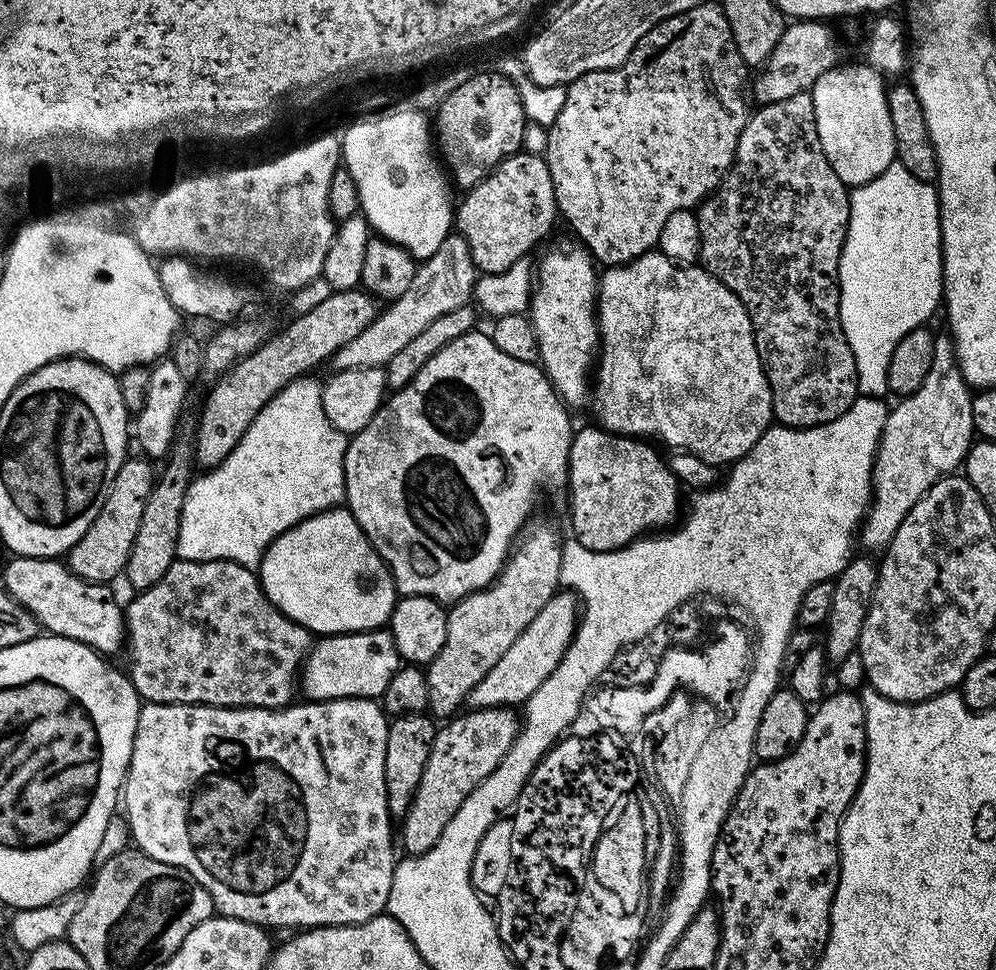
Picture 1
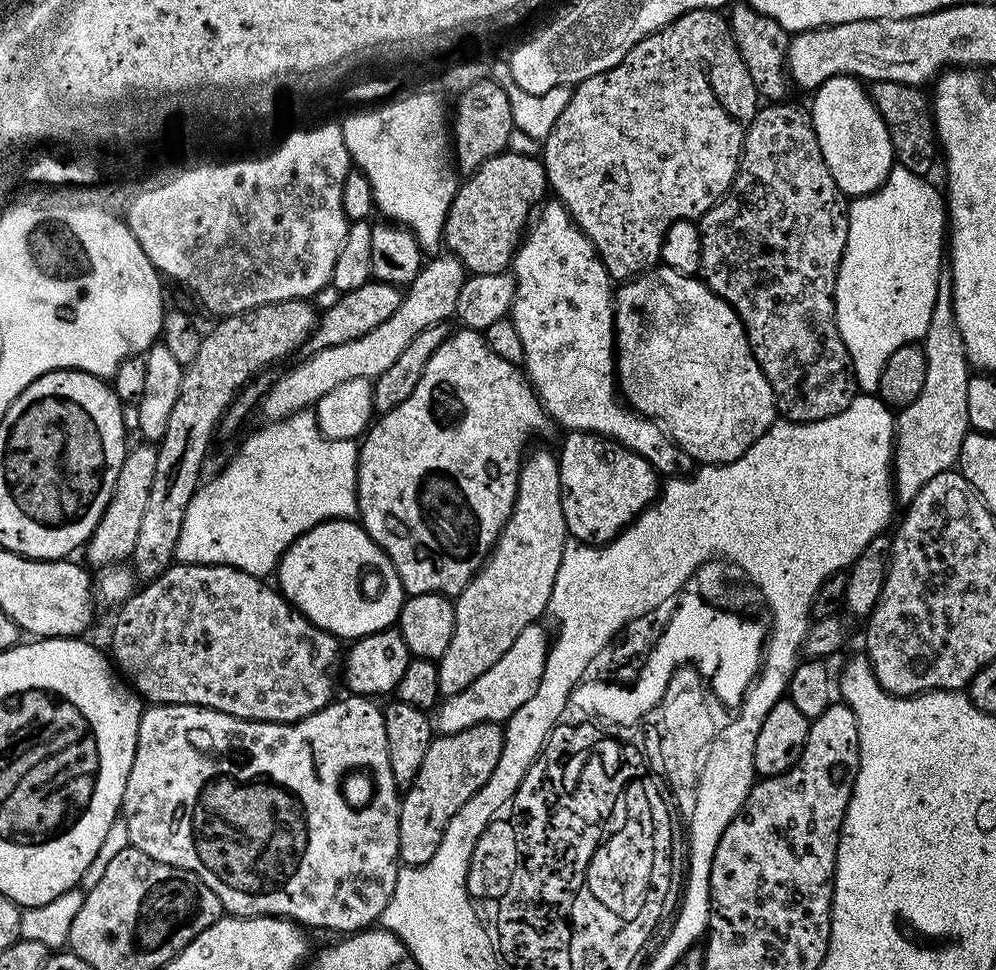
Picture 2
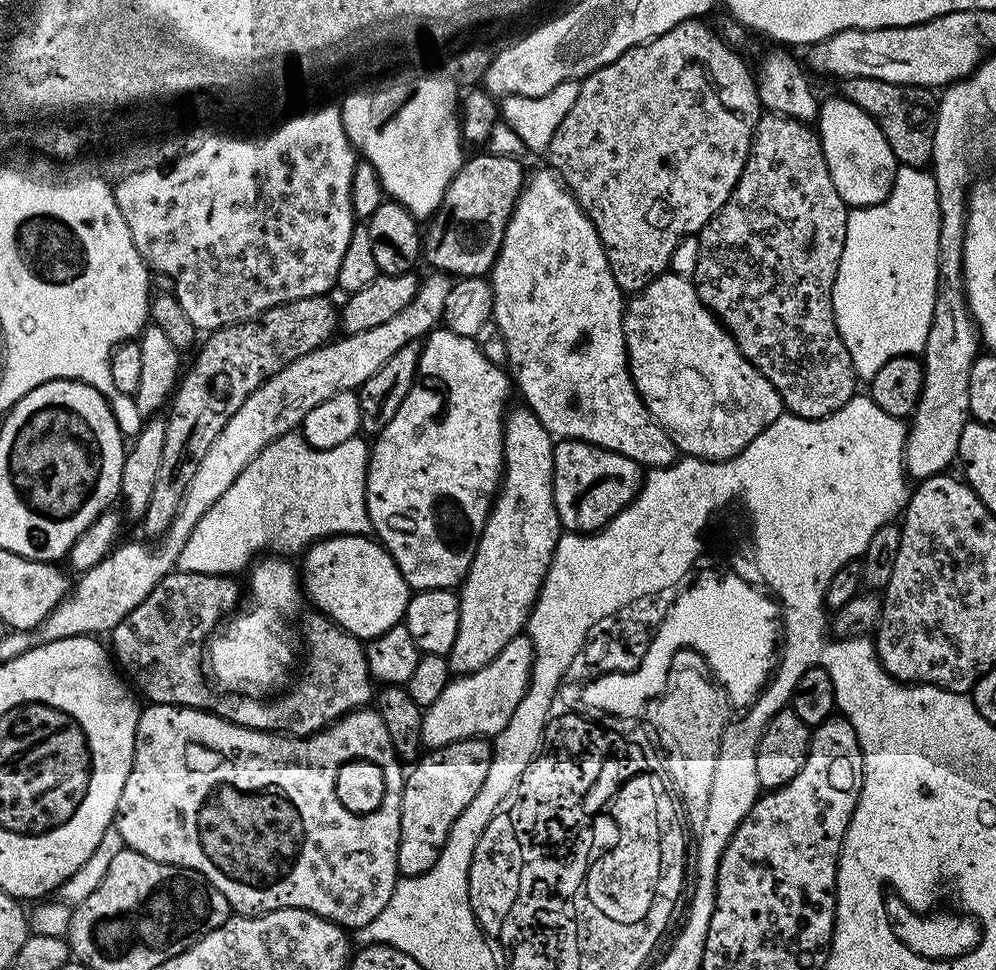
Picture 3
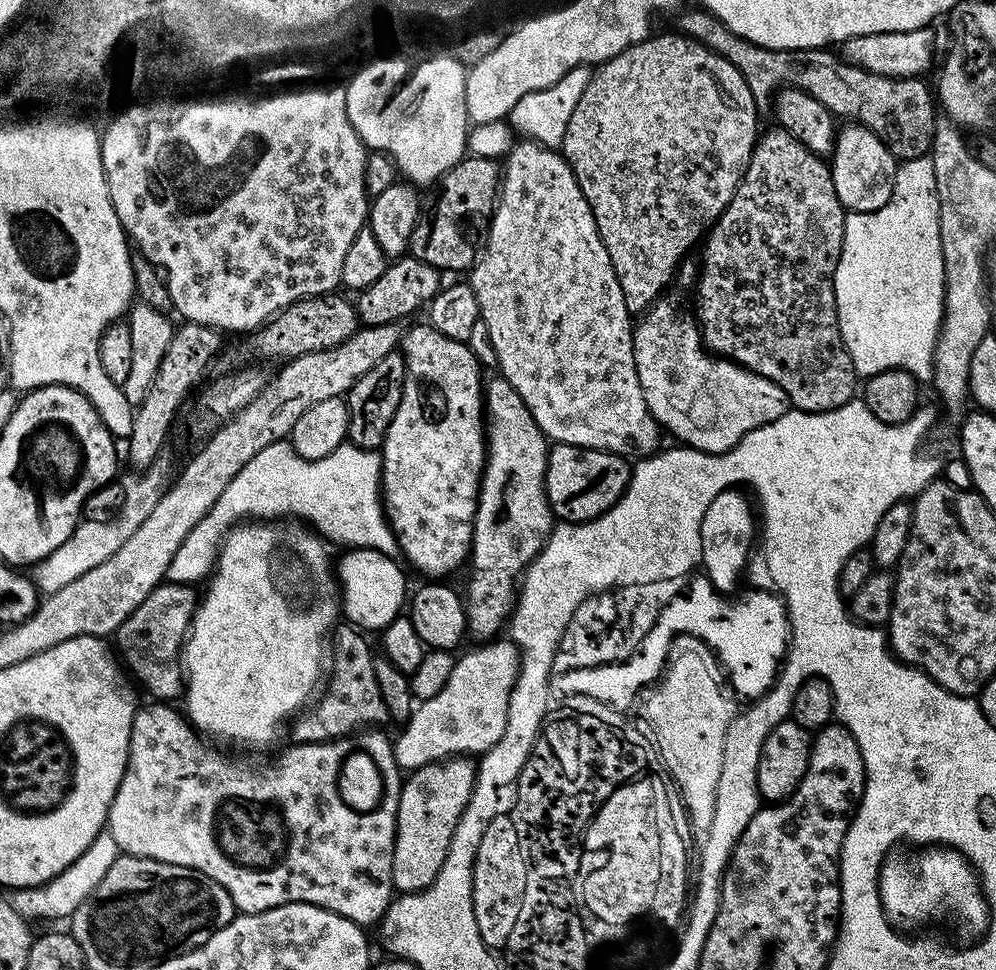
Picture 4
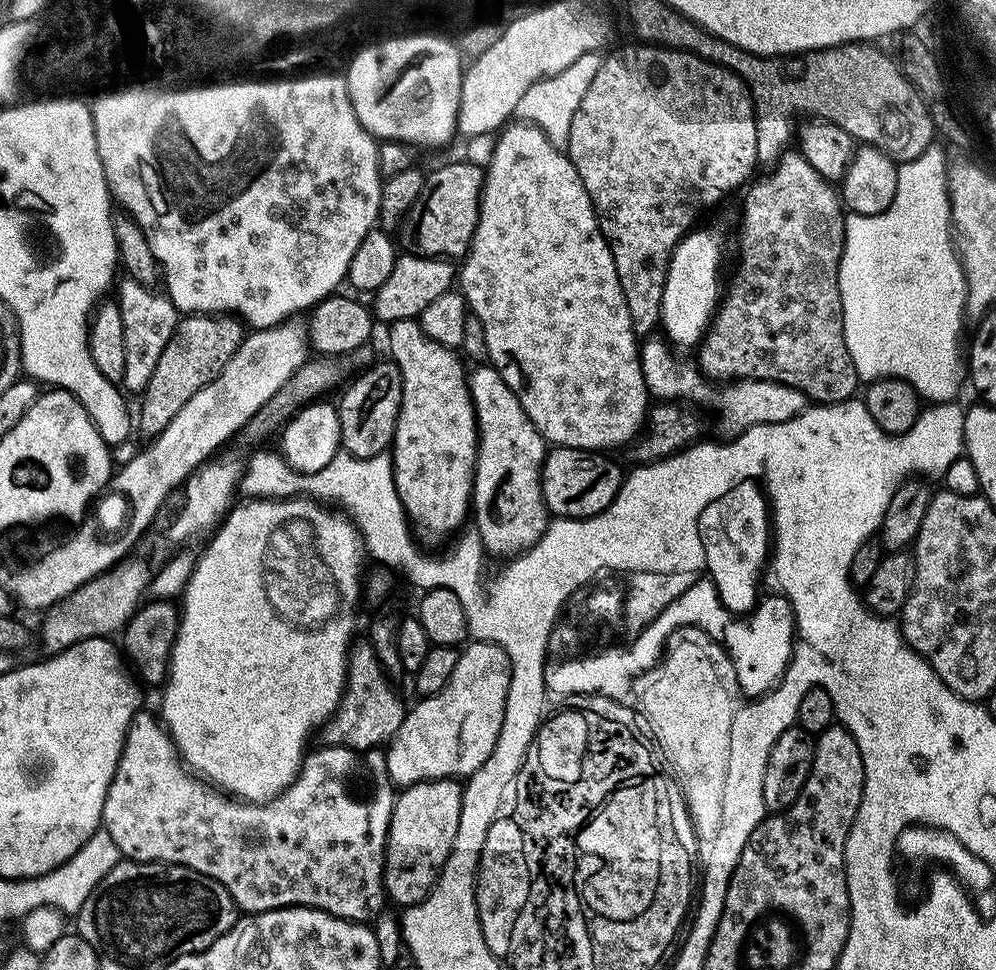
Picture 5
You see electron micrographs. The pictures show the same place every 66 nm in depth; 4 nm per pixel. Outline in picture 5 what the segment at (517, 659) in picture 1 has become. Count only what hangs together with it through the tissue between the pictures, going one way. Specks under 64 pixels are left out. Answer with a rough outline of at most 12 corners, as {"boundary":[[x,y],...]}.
{"boundary":[[465,643],[438,694],[405,711],[393,785],[474,775],[490,758],[514,664]]}

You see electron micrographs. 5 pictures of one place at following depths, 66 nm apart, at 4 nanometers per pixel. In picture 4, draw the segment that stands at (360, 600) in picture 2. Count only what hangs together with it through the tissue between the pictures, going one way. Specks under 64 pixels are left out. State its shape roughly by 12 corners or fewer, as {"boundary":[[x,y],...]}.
{"boundary":[[352,548],[338,560],[342,612],[383,630],[406,604],[393,557]]}

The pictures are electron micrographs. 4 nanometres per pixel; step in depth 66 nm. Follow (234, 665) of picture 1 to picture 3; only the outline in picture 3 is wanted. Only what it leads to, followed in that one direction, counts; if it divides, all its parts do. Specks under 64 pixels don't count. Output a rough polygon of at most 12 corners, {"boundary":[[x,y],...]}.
{"boundary":[[173,570],[111,630],[145,701],[321,732],[373,703],[365,645],[319,610],[285,696],[215,696],[206,645],[228,574]]}

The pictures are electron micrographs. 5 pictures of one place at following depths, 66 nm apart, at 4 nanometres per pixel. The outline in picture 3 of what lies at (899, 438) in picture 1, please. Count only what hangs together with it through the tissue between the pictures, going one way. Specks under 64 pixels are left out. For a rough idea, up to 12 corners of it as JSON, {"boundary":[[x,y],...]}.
{"boundary":[[932,312],[905,467],[939,475],[969,423],[971,312]]}

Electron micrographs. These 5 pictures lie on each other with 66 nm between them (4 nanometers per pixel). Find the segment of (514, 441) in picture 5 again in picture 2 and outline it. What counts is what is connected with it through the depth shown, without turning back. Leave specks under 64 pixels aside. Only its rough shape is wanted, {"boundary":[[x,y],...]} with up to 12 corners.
{"boundary":[[523,461],[516,504],[455,597],[447,698],[548,610],[569,543],[560,466]]}

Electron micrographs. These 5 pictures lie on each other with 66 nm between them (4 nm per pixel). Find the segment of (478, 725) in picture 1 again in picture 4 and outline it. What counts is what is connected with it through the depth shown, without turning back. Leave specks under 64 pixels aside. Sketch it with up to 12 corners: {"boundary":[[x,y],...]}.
{"boundary":[[468,756],[401,783],[392,863],[397,893],[442,870],[474,790]]}

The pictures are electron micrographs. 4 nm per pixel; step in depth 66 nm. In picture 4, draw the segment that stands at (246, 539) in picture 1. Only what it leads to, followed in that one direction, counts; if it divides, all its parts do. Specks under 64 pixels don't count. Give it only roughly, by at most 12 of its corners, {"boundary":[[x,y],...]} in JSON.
{"boundary":[[271,443],[167,567],[195,585],[244,519],[294,517],[333,545],[399,557],[377,449],[310,461]]}

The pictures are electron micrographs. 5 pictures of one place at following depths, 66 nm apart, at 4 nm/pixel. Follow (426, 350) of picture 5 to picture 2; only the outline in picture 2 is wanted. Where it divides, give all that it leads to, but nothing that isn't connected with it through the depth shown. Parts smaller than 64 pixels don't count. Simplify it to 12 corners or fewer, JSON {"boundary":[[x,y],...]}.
{"boundary":[[453,331],[359,445],[358,520],[405,593],[455,598],[546,413]]}

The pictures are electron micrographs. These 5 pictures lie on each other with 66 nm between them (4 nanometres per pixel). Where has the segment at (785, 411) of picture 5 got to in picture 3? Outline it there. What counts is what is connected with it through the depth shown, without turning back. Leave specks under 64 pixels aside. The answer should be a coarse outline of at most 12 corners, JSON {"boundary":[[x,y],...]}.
{"boundary":[[687,275],[627,301],[636,391],[685,457],[785,406]]}

